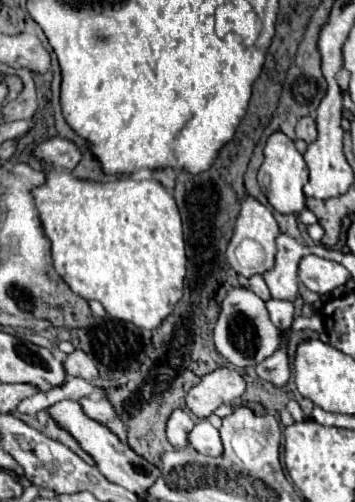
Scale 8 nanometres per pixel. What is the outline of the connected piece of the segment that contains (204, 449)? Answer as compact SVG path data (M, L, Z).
M198 420L194 430L188 434L188 442L200 454L206 454L206 456L222 454L222 442L220 442L218 430L208 420Z

